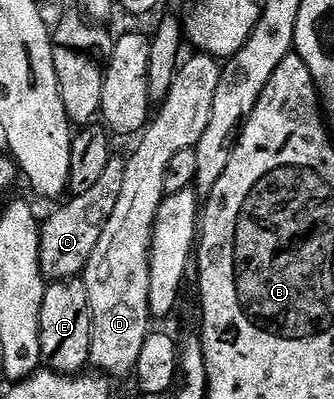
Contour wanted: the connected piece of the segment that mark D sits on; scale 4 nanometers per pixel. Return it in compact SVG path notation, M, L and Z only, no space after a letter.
M201 52L187 57L178 67L176 80L172 80L172 88L166 99L160 104L154 123L137 139L138 147L126 158L124 172L124 189L120 191L120 204L116 204L112 216L108 216L108 224L104 224L104 232L92 256L88 256L86 270L82 273L82 283L88 288L88 304L92 316L92 336L90 337L90 366L111 379L130 378L136 368L136 360L140 360L140 351L144 349L144 340L151 334L152 315L150 312L150 246L154 243L154 225L163 198L167 192L164 188L164 172L168 172L168 164L176 157L176 152L193 150L200 136L204 136L204 128L208 128L208 120L212 120L212 103L216 101L216 88L220 85L223 63L210 54Z

